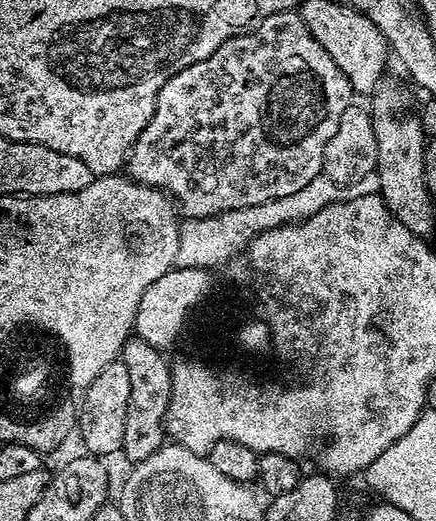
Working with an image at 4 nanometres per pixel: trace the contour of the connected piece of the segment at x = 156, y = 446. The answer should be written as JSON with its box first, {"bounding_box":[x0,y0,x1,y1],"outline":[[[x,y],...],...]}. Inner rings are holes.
{"bounding_box":[120,337,172,464],"outline":[[[131,337],[122,346],[120,361],[128,369],[128,375],[132,381],[132,397],[130,408],[126,419],[126,432],[122,442],[124,455],[130,458],[131,464],[144,461],[152,457],[164,446],[164,440],[168,435],[167,411],[170,405],[170,394],[172,393],[172,370],[171,364],[166,364],[166,359],[159,348],[149,344],[148,341]]]}

